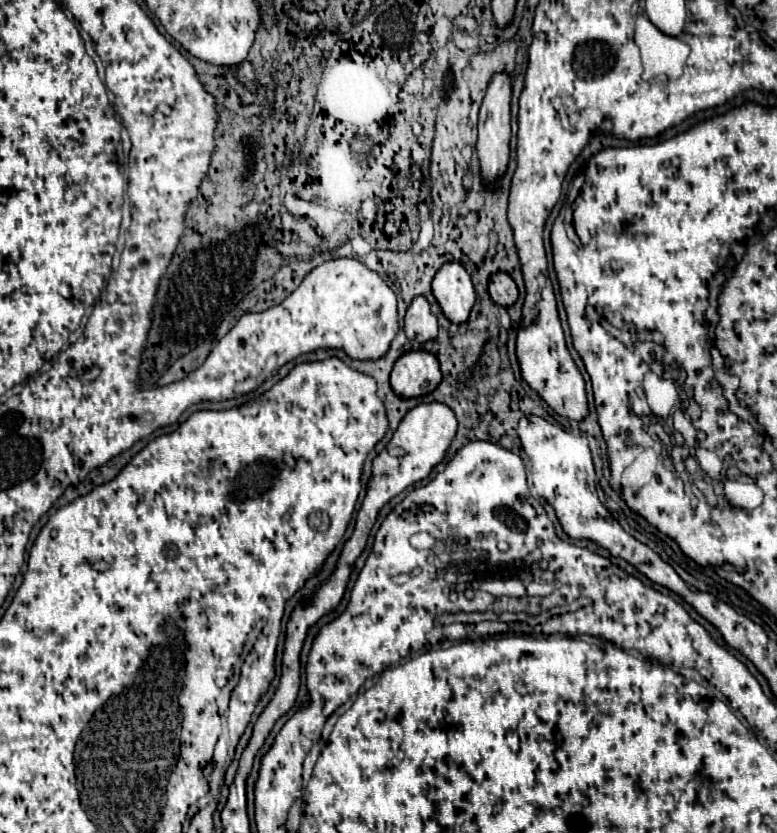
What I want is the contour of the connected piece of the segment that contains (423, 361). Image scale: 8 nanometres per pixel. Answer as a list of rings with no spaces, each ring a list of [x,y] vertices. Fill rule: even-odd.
[[[418,350],[402,354],[392,370],[392,390],[402,398],[424,396],[438,388],[442,382],[440,362],[432,352]]]

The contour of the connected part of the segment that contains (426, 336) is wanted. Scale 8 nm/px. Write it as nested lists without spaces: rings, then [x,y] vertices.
[[[416,296],[412,300],[412,304],[408,306],[406,318],[404,318],[404,332],[410,340],[418,340],[418,342],[428,342],[432,338],[436,338],[438,334],[438,324],[436,324],[436,316],[430,310],[430,304],[424,296]]]

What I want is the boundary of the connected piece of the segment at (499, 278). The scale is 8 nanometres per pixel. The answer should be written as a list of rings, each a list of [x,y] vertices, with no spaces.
[[[496,272],[490,276],[490,284],[488,284],[488,292],[490,298],[498,304],[498,306],[512,306],[518,298],[518,288],[514,284],[514,280],[506,274],[506,272]]]

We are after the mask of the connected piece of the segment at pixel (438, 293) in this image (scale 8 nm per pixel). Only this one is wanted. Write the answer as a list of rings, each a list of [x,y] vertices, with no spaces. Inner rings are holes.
[[[446,262],[432,280],[432,292],[450,322],[462,324],[476,302],[472,280],[462,264]]]

